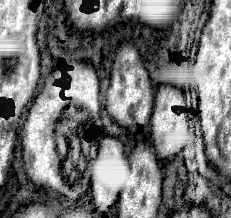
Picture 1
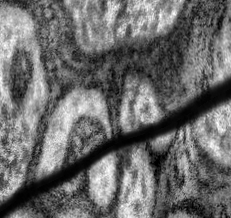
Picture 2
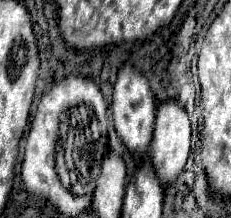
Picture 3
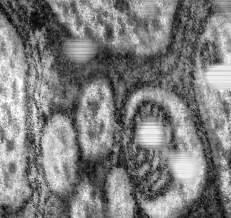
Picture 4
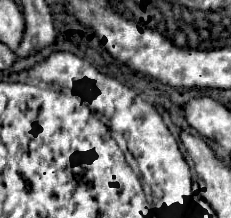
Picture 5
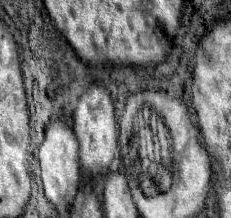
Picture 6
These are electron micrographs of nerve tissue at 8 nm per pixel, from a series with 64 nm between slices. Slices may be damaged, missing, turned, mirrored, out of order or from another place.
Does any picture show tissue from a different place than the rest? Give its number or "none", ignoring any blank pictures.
5

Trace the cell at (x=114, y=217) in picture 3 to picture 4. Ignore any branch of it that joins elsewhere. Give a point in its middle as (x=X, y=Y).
(x=122, y=210)

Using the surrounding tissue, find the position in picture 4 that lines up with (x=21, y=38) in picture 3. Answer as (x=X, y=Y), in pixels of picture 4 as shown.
(x=209, y=38)

